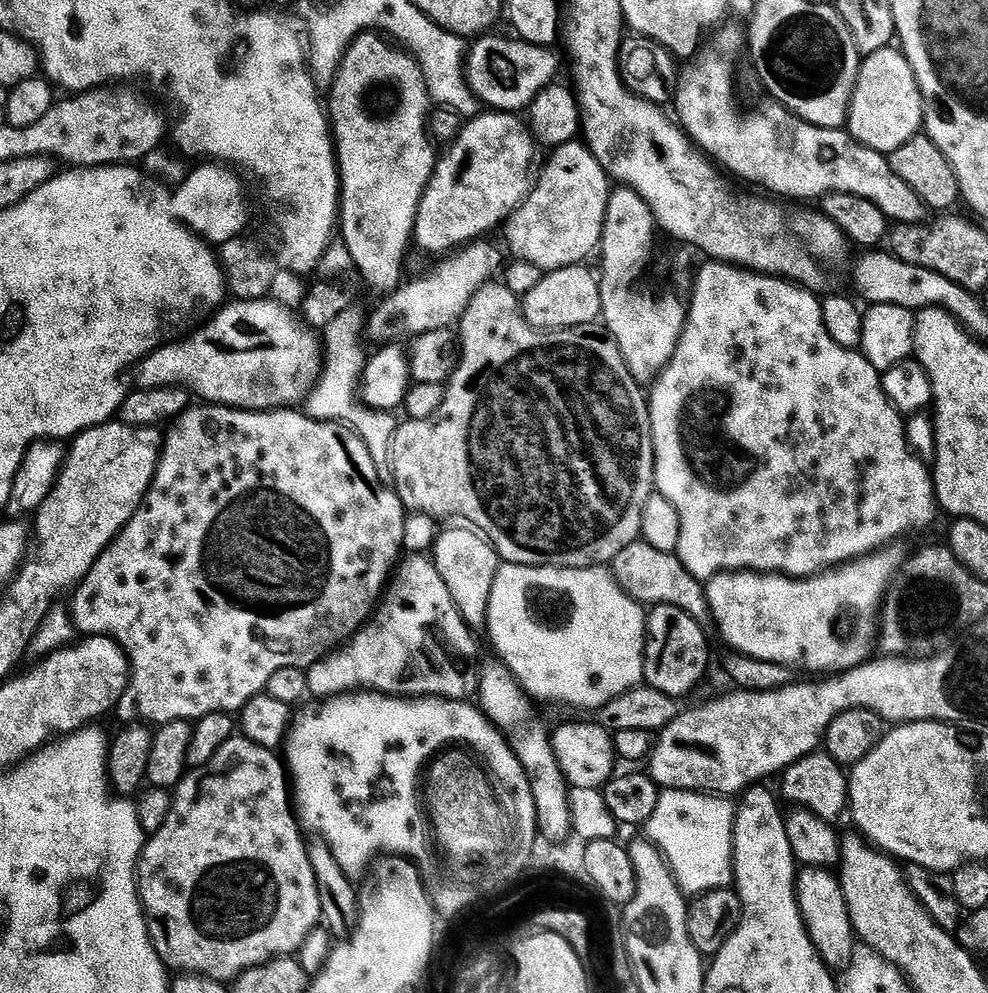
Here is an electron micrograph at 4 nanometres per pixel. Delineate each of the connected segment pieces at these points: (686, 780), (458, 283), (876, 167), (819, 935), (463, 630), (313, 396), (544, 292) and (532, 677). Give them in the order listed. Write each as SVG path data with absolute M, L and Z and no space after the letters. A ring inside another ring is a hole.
M884 658L886 660L872 660L869 662L863 662L857 665L856 667L849 667L847 670L841 671L839 674L832 674L829 675L827 678L829 680L824 680L821 682L821 684L799 684L799 682L793 682L791 684L787 684L786 686L782 686L781 688L775 688L774 690L766 690L765 692L758 692L758 691L749 691L749 690L731 690L732 692L728 692L725 694L725 696L720 696L717 698L717 700L708 700L705 702L705 704L700 704L697 706L697 708L692 708L689 710L681 711L681 714L678 718L674 718L674 722L670 722L665 726L664 728L660 729L658 733L658 739L653 743L651 749L650 749L650 755L647 757L646 760L646 771L649 776L652 777L652 780L655 784L659 784L661 789L667 790L670 788L677 788L678 790L686 790L687 792L707 792L709 794L715 794L718 796L726 796L729 798L736 798L741 795L745 790L753 787L757 782L764 782L767 780L764 780L767 778L767 776L772 776L775 774L780 774L784 771L784 769L791 766L791 764L794 764L798 762L800 759L802 759L804 756L808 756L812 754L813 752L817 751L821 747L823 738L824 738L824 731L828 729L830 726L830 722L834 722L834 718L838 718L838 714L842 714L846 710L850 710L851 708L865 708L866 710L870 710L871 712L877 712L878 715L881 718L881 721L888 722L888 720L896 720L892 722L915 722L917 720L940 720L942 713L939 712L937 708L932 708L932 704L936 704L936 688L940 688L940 660L936 660L936 664L920 664L916 658L909 659L908 658ZM704 724L704 740L700 736L696 736L700 732L700 727L702 727Z
M472 242L461 247L455 254L441 259L444 261L433 272L428 272L417 280L409 279L395 292L385 295L381 299L384 301L373 310L372 317L369 320L367 317L366 336L368 332L370 339L377 340L377 345L387 346L399 341L399 336L417 338L426 335L428 331L452 328L468 309L473 296L502 268L499 250L492 244L480 243L482 242Z
M724 40L717 48L701 51L691 61L692 68L683 69L679 77L680 93L676 96L676 112L680 115L678 124L691 138L692 142L709 157L714 156L725 164L736 176L749 180L752 184L765 184L777 197L789 196L792 200L819 201L828 192L845 192L866 198L878 206L891 221L902 224L919 224L927 221L930 215L928 205L894 174L888 165L888 156L875 152L853 140L847 131L839 128L823 128L813 124L797 123L793 136L776 136L776 124L772 120L752 120L744 124L740 108L736 105L736 44Z
M805 867L796 878L796 897L800 917L804 920L818 954L829 968L839 969L851 960L854 951L852 923L839 879L825 867Z
M424 556L401 559L386 585L382 603L373 611L368 623L343 647L307 669L308 690L313 697L331 698L353 690L375 690L401 698L464 698L469 695L467 656L476 652L474 632L462 618L458 606L454 606L450 590L446 590L446 582L442 582L442 574L438 574L435 563Z
M353 310L341 313L335 319L331 332L332 337L326 340L326 359L322 364L320 378L303 401L303 411L315 420L335 422L337 425L351 428L366 446L366 450L370 450L370 458L374 458L374 466L382 479L385 482L391 481L392 439L398 427L398 420L395 420L396 416L391 411L362 406L358 399L366 363L363 346L356 344L356 335L359 332L361 335L362 332L362 316L360 320L359 314Z
M571 264L544 272L540 281L522 298L524 317L530 326L551 330L554 328L582 328L601 319L602 294L597 273L584 264ZM596 320L596 321L595 321Z
M501 563L490 590L487 632L503 667L537 701L553 700L572 708L598 710L631 688L641 687L644 679L646 610L628 602L628 595L604 566L555 568L549 564ZM532 592L565 596L572 607L568 621L557 628L539 624L532 609Z

